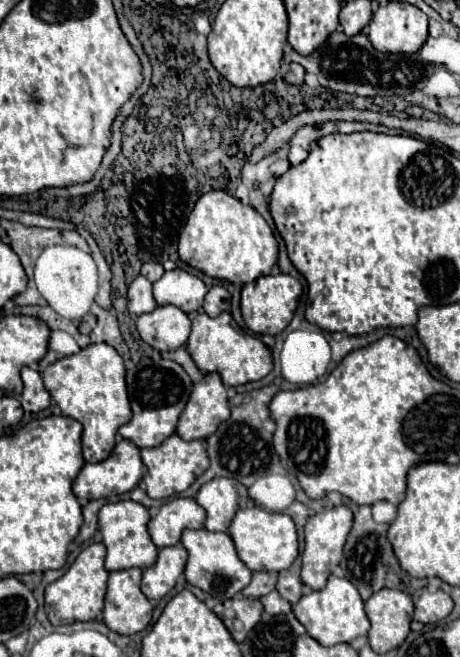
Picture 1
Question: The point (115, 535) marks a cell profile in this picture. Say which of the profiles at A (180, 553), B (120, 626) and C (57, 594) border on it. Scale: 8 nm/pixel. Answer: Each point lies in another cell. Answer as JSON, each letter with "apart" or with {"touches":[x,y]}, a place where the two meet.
{"A":{"touches":[154,562]},"B":{"touches":[126,568]},"C":{"touches":[105,557]}}

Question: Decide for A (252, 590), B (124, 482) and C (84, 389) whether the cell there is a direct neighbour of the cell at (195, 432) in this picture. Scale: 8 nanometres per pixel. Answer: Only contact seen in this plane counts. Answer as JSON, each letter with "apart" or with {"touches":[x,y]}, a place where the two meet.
{"A":"apart","B":"apart","C":"apart"}

